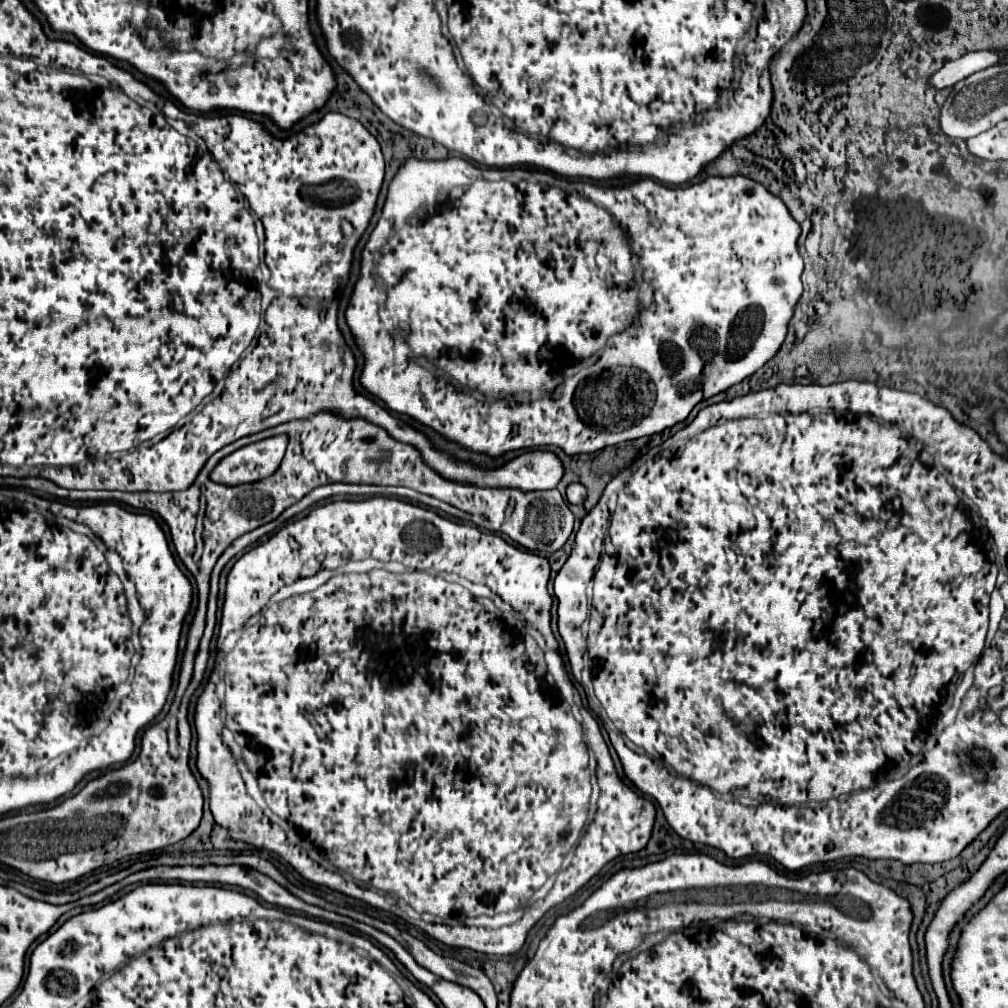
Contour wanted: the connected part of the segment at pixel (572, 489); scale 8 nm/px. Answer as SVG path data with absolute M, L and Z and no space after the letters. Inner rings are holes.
M574 482L572 486L566 488L566 498L570 504L582 504L586 498L586 490L584 486L580 486L580 482Z

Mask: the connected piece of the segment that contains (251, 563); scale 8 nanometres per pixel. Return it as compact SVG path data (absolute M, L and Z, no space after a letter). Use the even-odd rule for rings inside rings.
M370 498L370 500L360 500L360 502L346 502L346 500L328 502L324 506L314 508L306 518L290 522L280 532L276 532L268 542L264 542L264 544L256 546L254 550L246 552L234 564L234 568L228 574L226 600L224 600L222 624L220 624L218 638L226 638L231 632L237 631L240 632L241 636L240 642L233 645L232 652L227 653L224 657L219 656L219 648L223 642L218 643L217 640L218 655L216 660L223 660L226 687L224 682L220 682L220 674L212 672L202 696L198 698L198 704L196 704L196 732L198 732L196 766L198 766L200 774L210 784L210 810L214 814L214 820L222 828L226 828L234 840L242 840L242 842L252 844L256 848L266 848L266 850L272 850L272 852L280 854L288 864L292 864L310 882L334 888L334 890L338 890L342 894L348 894L348 896L354 896L354 898L360 898L360 900L368 902L370 906L376 906L376 908L394 912L396 916L407 918L408 922L418 920L418 926L422 930L426 930L432 938L444 942L446 946L470 948L470 950L484 952L484 954L504 956L504 954L518 952L522 948L524 940L526 940L528 930L548 912L548 908L564 902L570 894L574 894L578 888L582 888L594 874L598 874L602 870L602 866L606 862L614 860L620 854L638 852L640 848L644 848L648 844L648 840L650 840L650 832L652 832L652 826L654 826L654 806L652 806L650 800L644 800L642 796L636 796L620 780L620 776L618 776L618 772L614 768L610 750L608 750L608 746L606 746L606 742L604 742L604 738L600 734L600 726L592 718L590 712L588 712L588 726L584 726L586 736L588 736L587 746L586 739L582 738L580 724L574 720L568 702L560 696L558 688L554 686L554 682L552 682L552 678L548 674L542 648L526 632L526 626L518 626L516 620L512 620L514 630L482 630L482 626L474 626L474 624L470 626L468 606L472 602L472 594L466 588L450 584L444 578L440 578L438 574L442 570L456 572L462 578L468 578L470 582L486 584L506 604L510 604L518 614L522 614L526 618L526 622L546 638L546 644L550 648L558 646L556 640L554 640L554 634L550 630L550 608L552 608L552 596L548 592L550 564L548 564L548 560L544 556L540 556L536 552L530 552L530 550L520 550L520 548L508 544L498 534L490 534L490 532L484 534L476 526L456 524L452 520L446 520L446 518L438 516L434 510L428 510L428 508L410 504L410 502L402 502L398 498ZM367 558L374 558L384 565L381 568L373 569L372 572L345 573L345 567L349 567L348 561L361 561ZM320 568L330 568L330 570L333 570L333 576L322 588L318 588L314 592L300 594L300 581L296 580L314 576ZM225 692L225 714L228 712L226 714L226 726L234 732L236 742L244 746L244 758L246 758L248 768L260 778L260 788L262 788L266 806L272 812L276 812L278 816L286 818L288 824L292 824L296 828L296 832L302 836L302 840L308 842L312 848L316 848L322 858L326 858L330 864L342 868L344 872L352 874L356 880L370 884L378 892L372 890L372 888L362 888L362 886L356 886L356 884L348 884L342 878L342 874L326 870L322 864L318 864L316 860L312 860L308 856L308 850L304 846L288 842L286 832L278 824L270 822L270 818L264 814L264 810L256 806L256 802L250 798L250 794L248 794L248 790L244 786L244 780L240 776L240 770L236 766L236 758L234 758L232 750L222 742L224 722L220 718L218 698L224 696ZM392 896L394 898L404 898L410 904L409 906L403 900L399 900L399 904L402 904L405 912L400 910L400 906L394 902ZM452 914L459 914L460 925L428 924L441 922L441 918L438 916L452 916Z

